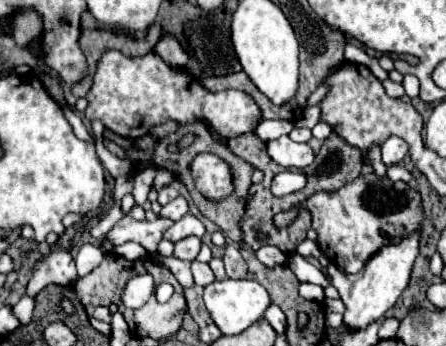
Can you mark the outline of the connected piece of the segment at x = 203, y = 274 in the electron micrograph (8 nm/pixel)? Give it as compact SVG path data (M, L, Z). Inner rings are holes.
M193 262L191 270L193 270L193 278L195 278L195 282L197 282L199 286L207 286L207 284L211 284L211 282L215 280L215 276L213 276L213 272L211 272L209 264Z

